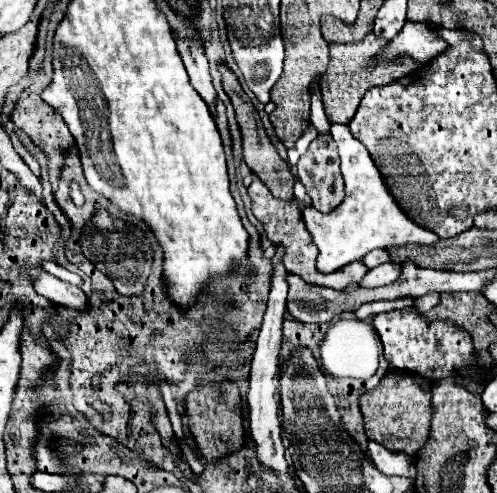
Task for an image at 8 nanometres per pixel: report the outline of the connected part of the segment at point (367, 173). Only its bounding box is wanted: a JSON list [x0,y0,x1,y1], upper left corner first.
[327,124,439,272]

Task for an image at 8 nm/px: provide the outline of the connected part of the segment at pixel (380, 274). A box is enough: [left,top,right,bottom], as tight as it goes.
[359,262,401,288]

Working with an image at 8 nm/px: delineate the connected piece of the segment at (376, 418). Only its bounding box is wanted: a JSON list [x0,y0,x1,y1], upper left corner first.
[361,374,431,456]

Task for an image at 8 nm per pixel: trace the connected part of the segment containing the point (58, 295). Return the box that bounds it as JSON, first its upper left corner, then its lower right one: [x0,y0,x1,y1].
[29,270,89,312]

